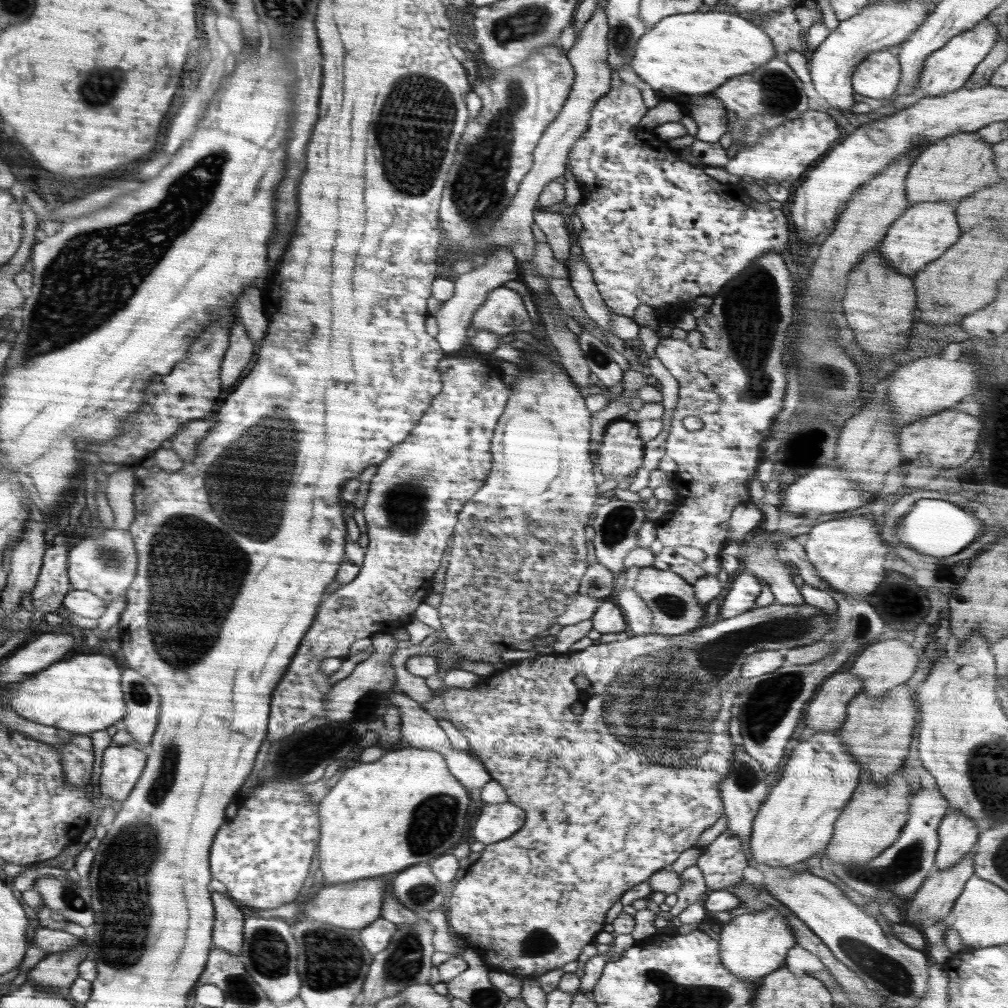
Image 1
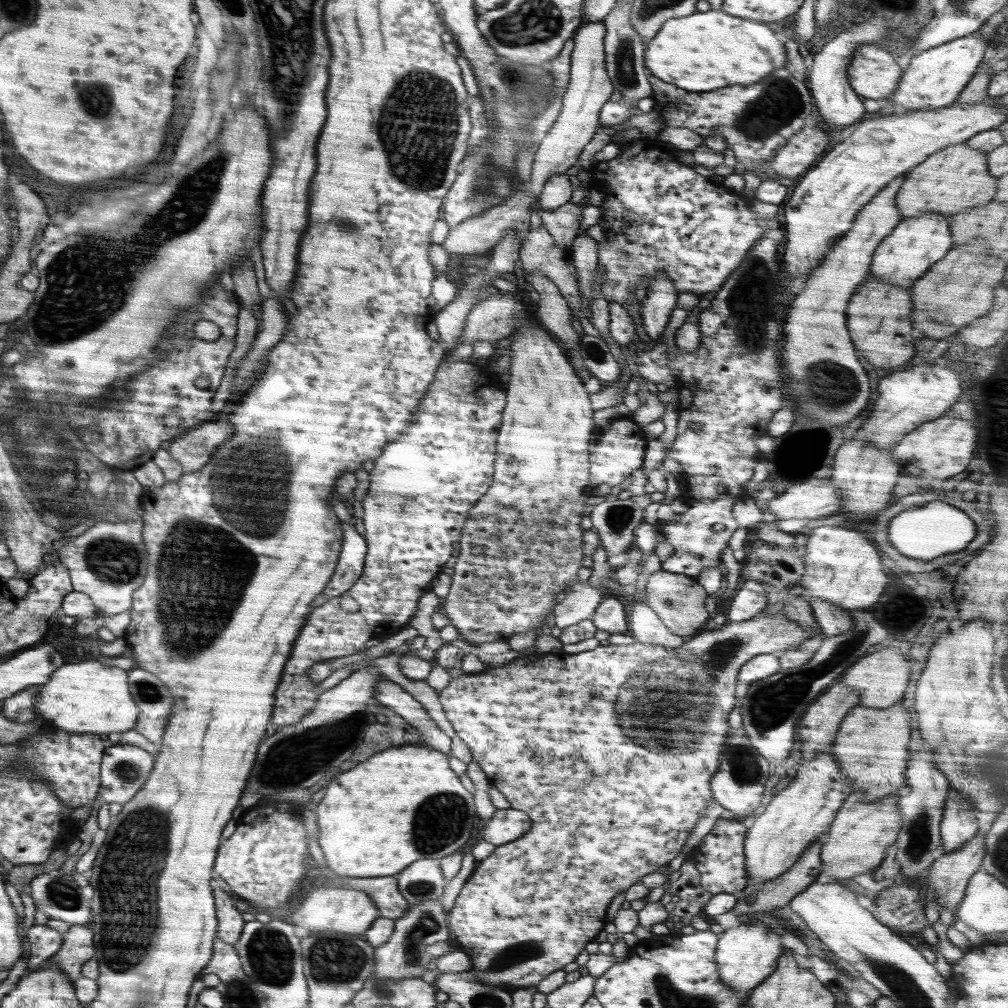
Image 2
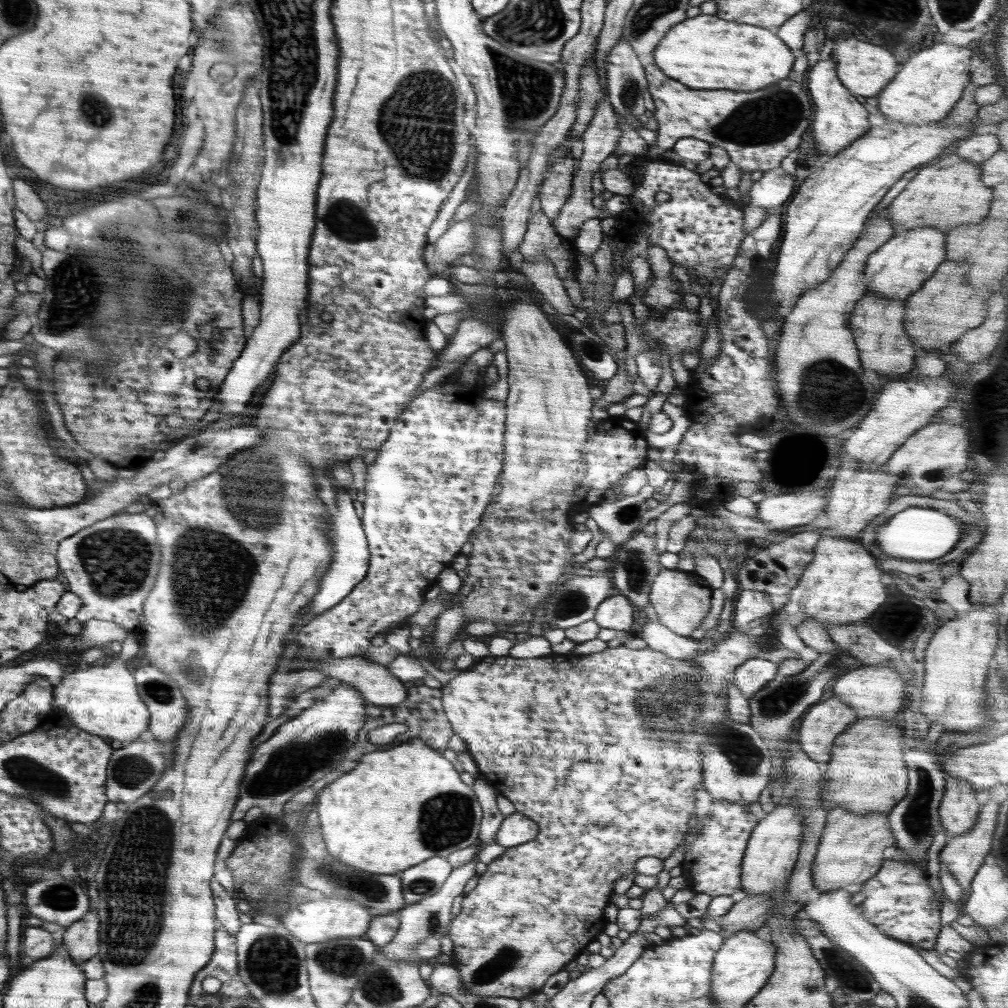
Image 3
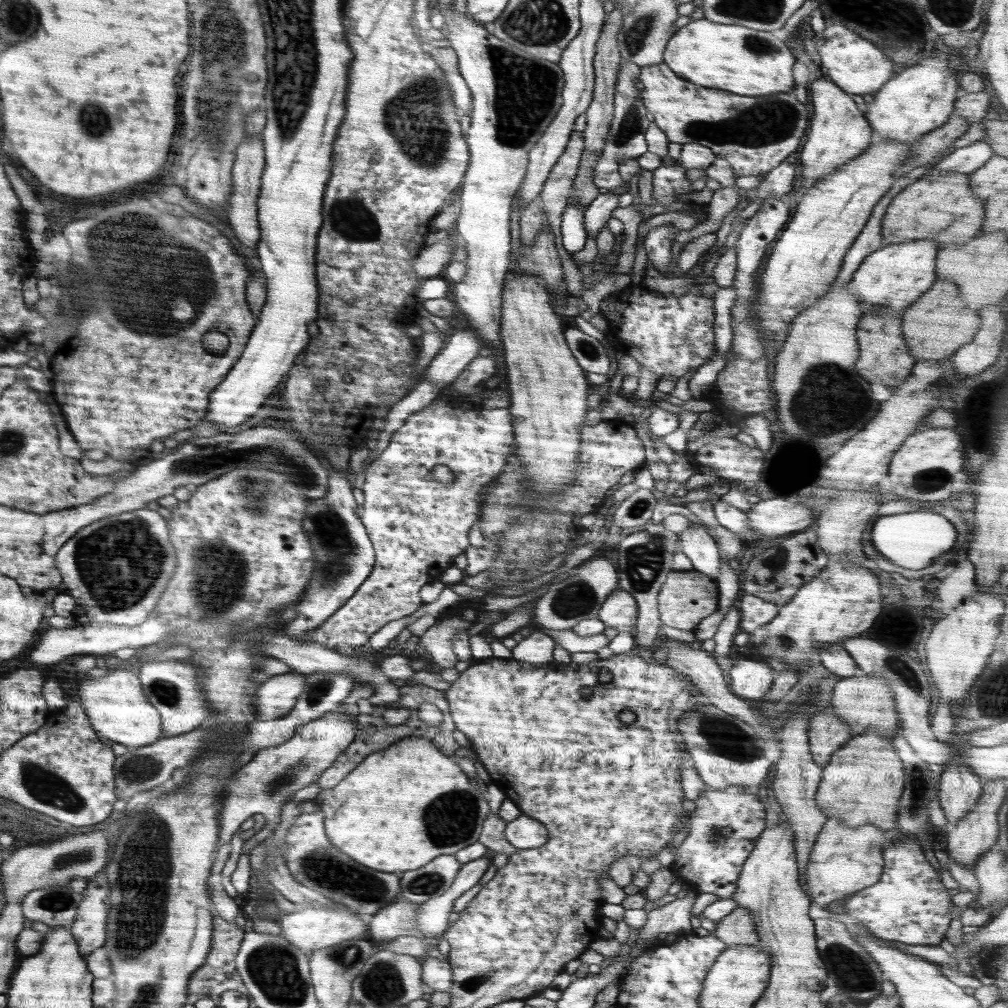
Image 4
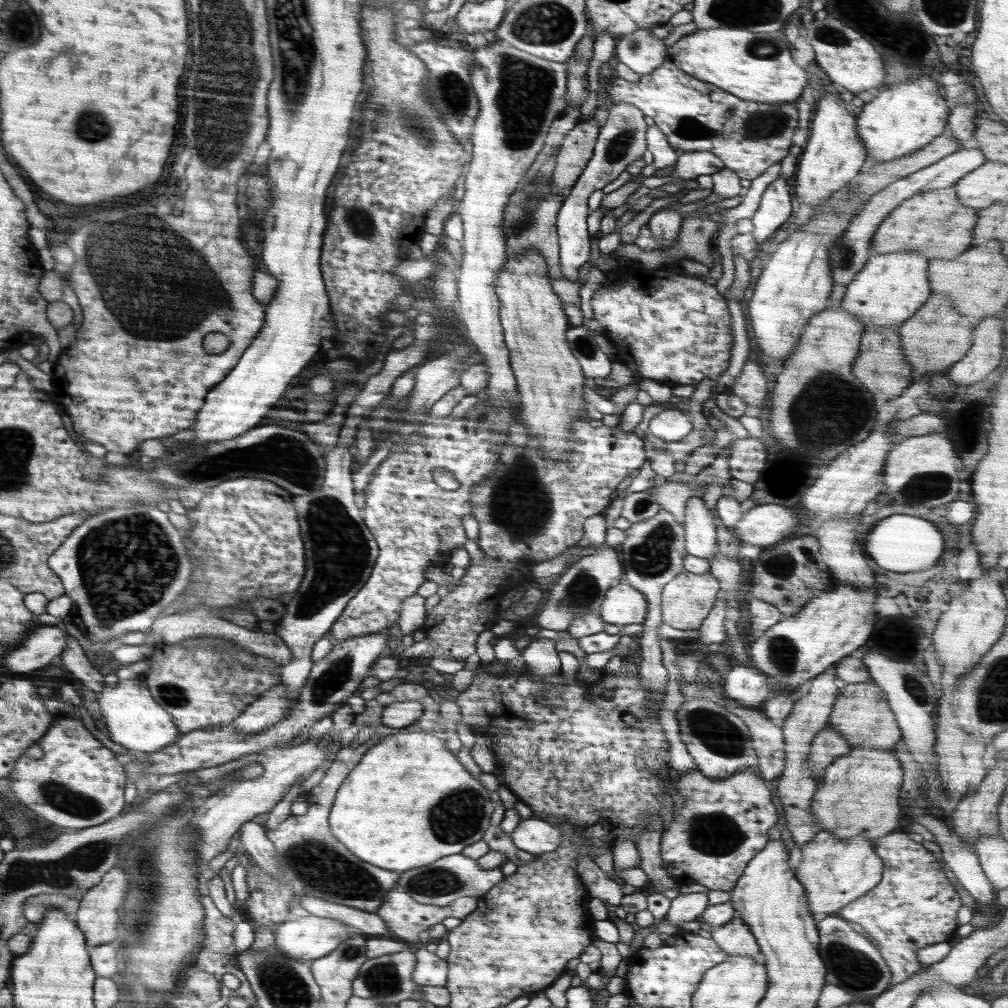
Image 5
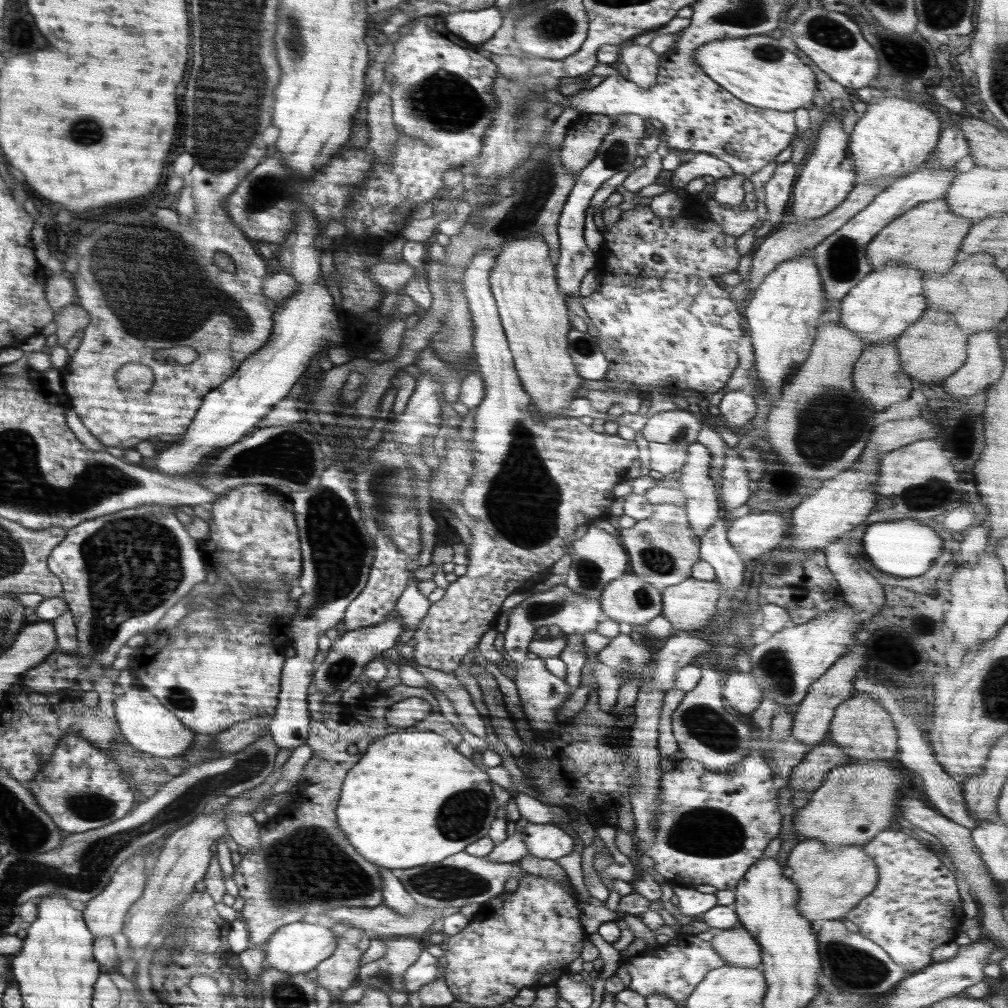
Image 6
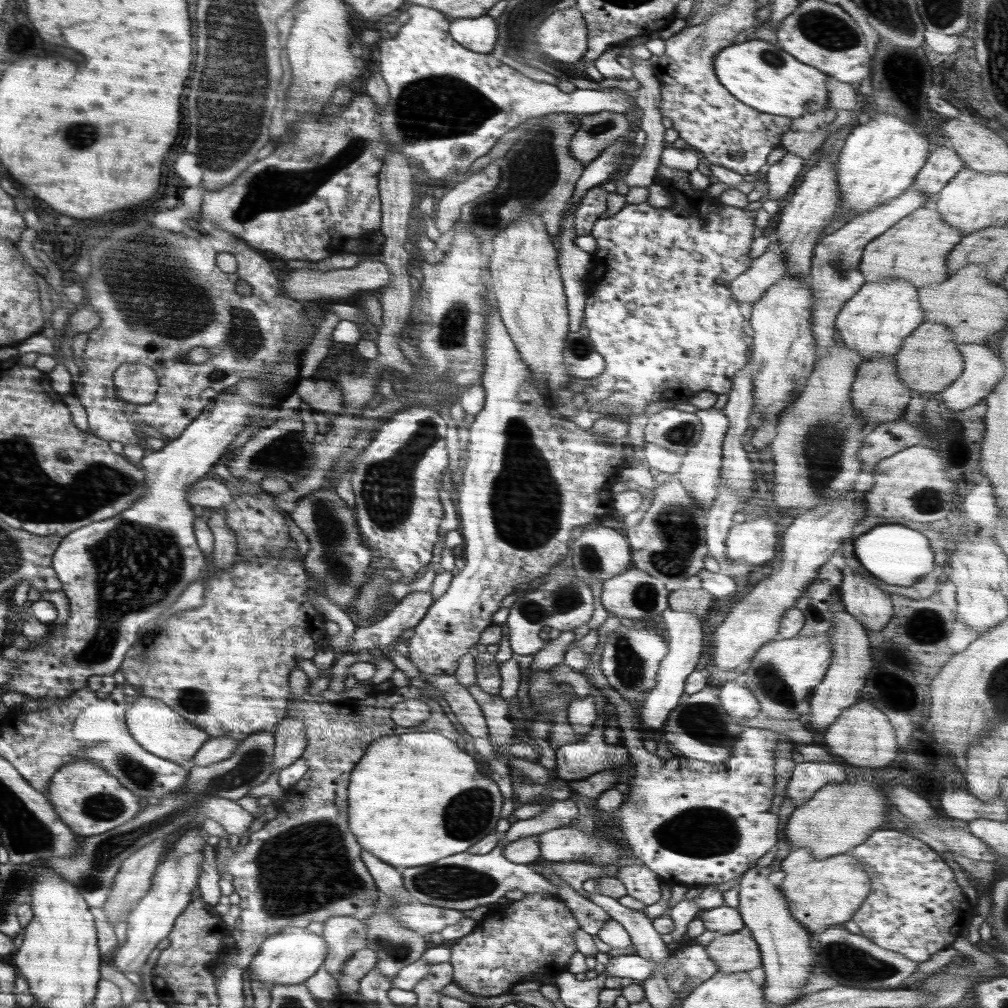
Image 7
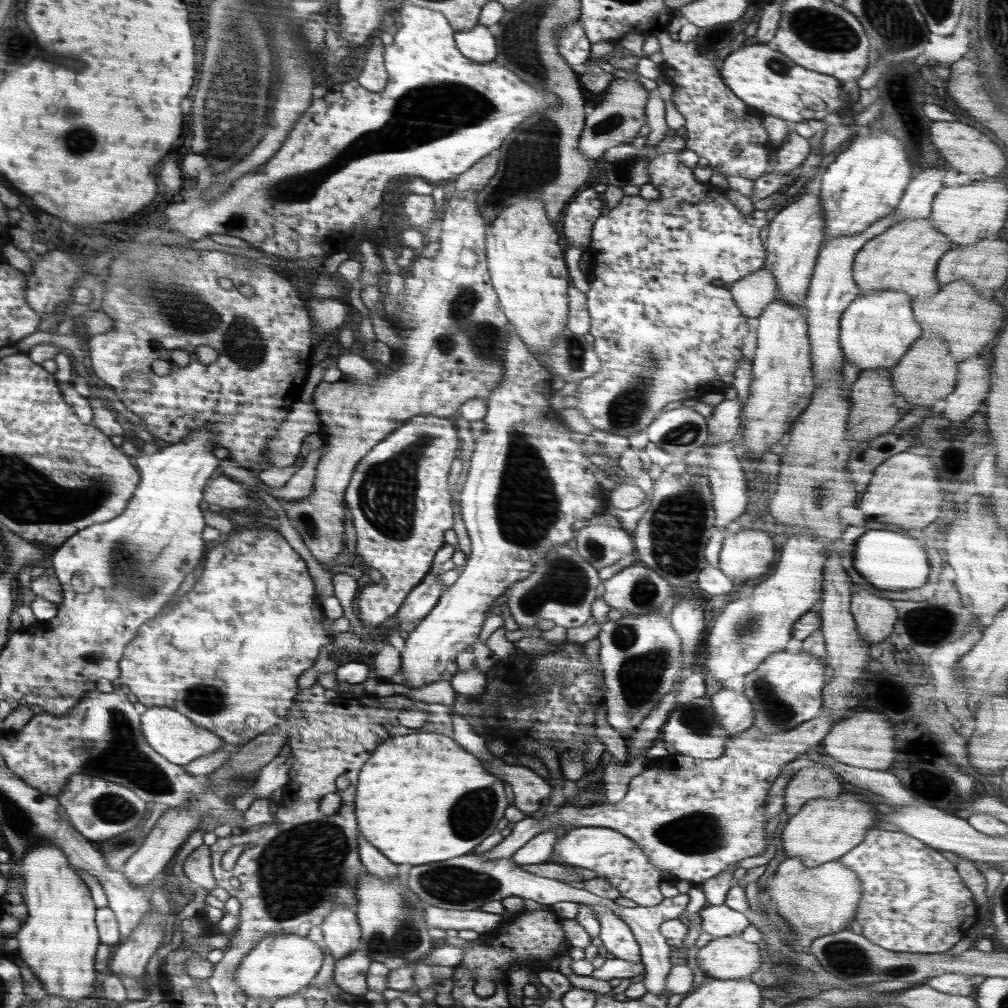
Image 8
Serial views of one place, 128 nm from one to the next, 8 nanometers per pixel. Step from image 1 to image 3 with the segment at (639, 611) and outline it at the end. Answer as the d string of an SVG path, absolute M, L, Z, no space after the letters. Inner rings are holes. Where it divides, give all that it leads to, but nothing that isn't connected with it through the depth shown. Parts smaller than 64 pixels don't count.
M647 621L639 635L646 641L648 647L664 653L672 660L693 660L700 653L702 644L696 636L682 636L666 628L660 622Z

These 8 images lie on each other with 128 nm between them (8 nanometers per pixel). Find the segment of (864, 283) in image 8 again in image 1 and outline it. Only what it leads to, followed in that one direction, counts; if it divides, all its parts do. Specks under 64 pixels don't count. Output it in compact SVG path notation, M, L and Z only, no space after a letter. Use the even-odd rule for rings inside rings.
M977 131L961 132L943 138L924 149L910 167L905 180L906 201L909 205L936 200L962 201L966 196L986 186L1000 182L1004 174L996 168L992 144L984 142Z

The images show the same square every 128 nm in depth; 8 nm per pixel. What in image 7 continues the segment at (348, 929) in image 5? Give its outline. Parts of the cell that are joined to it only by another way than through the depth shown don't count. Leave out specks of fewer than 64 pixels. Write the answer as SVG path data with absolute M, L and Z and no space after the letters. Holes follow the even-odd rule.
M286 927L260 945L258 954L247 967L249 978L265 982L270 987L275 984L300 984L318 972L327 954L326 941L322 935L311 933L307 928Z

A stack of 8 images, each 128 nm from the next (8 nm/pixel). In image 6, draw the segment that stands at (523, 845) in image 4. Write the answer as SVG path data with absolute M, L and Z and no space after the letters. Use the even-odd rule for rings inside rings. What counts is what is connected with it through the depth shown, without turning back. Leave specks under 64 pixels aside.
M529 823L522 830L522 840L530 854L556 860L572 855L574 841L564 827L553 824Z

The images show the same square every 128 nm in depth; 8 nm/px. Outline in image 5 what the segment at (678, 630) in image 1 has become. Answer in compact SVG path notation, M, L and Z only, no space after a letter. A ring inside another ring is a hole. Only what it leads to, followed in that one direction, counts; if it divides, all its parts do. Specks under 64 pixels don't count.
M688 571L677 574L661 592L661 617L663 622L680 630L697 629L708 616L716 602L720 582L709 572L694 574Z

